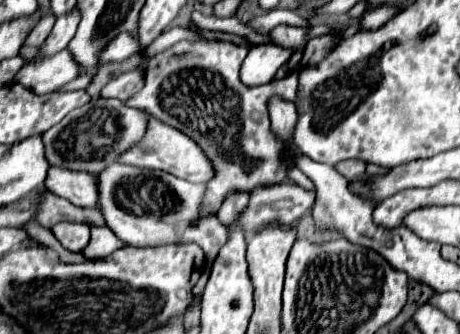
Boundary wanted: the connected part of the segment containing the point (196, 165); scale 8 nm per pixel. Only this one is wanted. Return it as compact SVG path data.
M150 118L150 130L146 132L146 140L142 140L138 146L134 146L134 150L128 150L126 154L122 154L122 160L118 162L126 162L130 166L138 166L138 168L146 168L146 170L162 170L168 174L174 174L178 178L184 178L188 182L210 182L216 176L214 164L210 162L210 158L200 150L200 146L188 138L184 132L156 120Z

